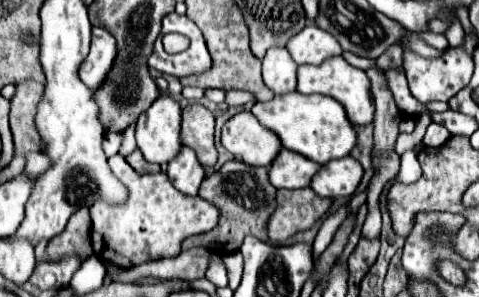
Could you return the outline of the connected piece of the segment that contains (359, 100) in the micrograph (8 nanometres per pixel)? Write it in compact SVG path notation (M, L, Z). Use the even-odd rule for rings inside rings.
M342 56L324 60L324 64L318 64L318 66L312 66L312 64L298 66L298 88L296 90L302 94L318 92L318 94L332 96L346 108L346 114L352 124L368 124L374 120L374 100L372 100L368 76L364 70L348 64Z

